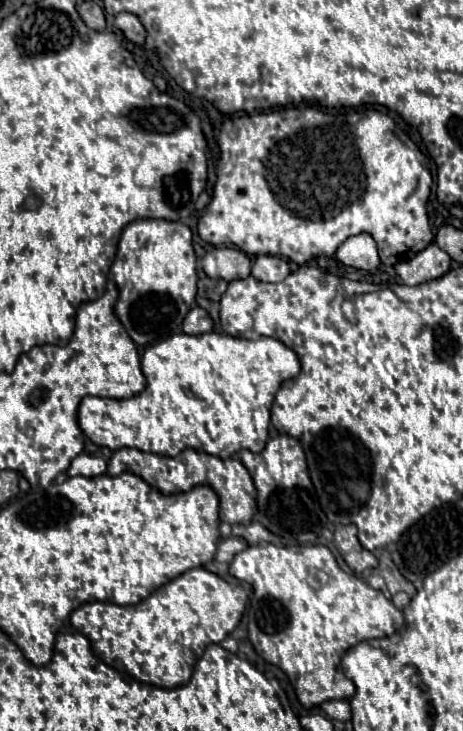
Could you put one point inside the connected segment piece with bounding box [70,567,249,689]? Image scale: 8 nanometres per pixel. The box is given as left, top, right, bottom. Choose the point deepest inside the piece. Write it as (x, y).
(205, 608)

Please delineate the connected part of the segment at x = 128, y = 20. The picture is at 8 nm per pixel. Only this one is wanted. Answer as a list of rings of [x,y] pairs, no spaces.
[[[118,13],[114,17],[114,25],[124,33],[124,37],[130,43],[138,43],[138,45],[144,43],[146,31],[144,31],[144,25],[140,23],[140,19],[136,15],[132,15],[132,13]]]

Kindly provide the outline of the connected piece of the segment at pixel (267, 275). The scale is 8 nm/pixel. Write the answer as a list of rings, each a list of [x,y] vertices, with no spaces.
[[[258,255],[252,263],[252,277],[258,281],[278,283],[290,275],[290,265],[286,259],[272,257],[272,255]]]

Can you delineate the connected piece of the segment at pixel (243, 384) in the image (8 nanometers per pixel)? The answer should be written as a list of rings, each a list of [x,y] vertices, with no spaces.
[[[178,333],[172,335],[156,345],[150,345],[144,355],[142,355],[142,373],[146,377],[146,389],[130,399],[102,399],[102,397],[84,397],[78,405],[78,425],[84,431],[84,435],[102,447],[108,447],[112,451],[118,451],[122,447],[136,447],[140,451],[148,451],[148,453],[156,453],[156,455],[164,455],[164,457],[176,457],[180,451],[184,449],[194,449],[194,451],[202,451],[220,459],[228,459],[230,455],[234,455],[240,449],[248,449],[252,453],[260,453],[268,441],[268,425],[270,425],[270,407],[272,407],[272,399],[276,397],[276,391],[280,387],[280,383],[284,379],[292,379],[300,373],[300,361],[296,357],[296,353],[288,347],[284,347],[284,343],[280,343],[278,339],[272,337],[260,337],[256,341],[250,339],[238,339],[238,337],[230,337],[224,333],[202,333],[202,335],[186,335],[186,333]]]

